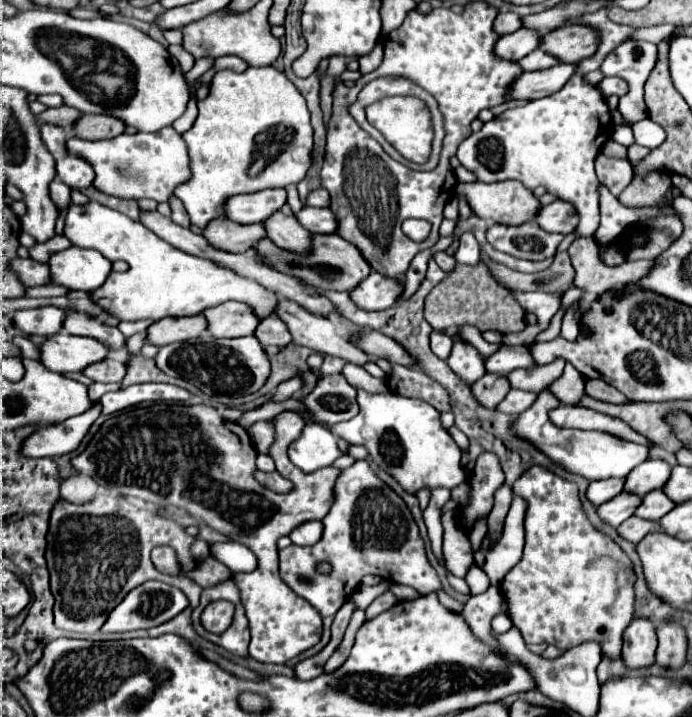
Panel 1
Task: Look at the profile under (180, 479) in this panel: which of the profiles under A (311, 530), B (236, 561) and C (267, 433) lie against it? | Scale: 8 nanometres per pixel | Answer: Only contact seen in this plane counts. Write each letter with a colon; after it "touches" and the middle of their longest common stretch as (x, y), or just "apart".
A: touches (306, 522)
B: touches (251, 551)
C: touches (275, 436)

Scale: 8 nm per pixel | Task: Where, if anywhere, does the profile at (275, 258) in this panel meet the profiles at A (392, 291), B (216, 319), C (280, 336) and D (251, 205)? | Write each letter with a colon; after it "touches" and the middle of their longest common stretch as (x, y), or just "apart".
A: touches (362, 279)
B: apart
C: apart
D: apart

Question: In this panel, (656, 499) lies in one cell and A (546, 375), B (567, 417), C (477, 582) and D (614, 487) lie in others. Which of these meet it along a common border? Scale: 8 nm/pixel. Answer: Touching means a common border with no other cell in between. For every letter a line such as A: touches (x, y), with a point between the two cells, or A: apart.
A: apart
B: apart
C: apart
D: apart

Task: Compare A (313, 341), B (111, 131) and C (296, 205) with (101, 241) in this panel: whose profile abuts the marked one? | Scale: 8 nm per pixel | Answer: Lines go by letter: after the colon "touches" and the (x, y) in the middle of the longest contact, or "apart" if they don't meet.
A: touches (275, 306)
B: apart
C: apart

